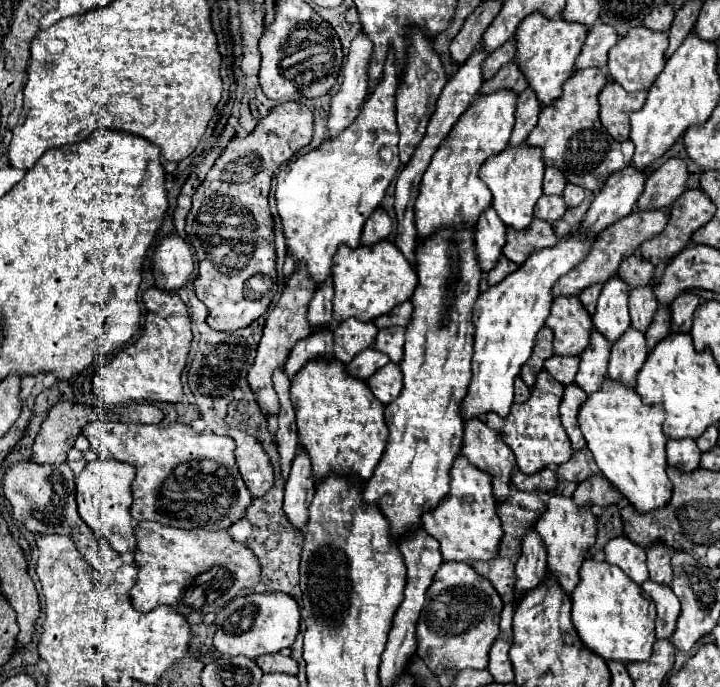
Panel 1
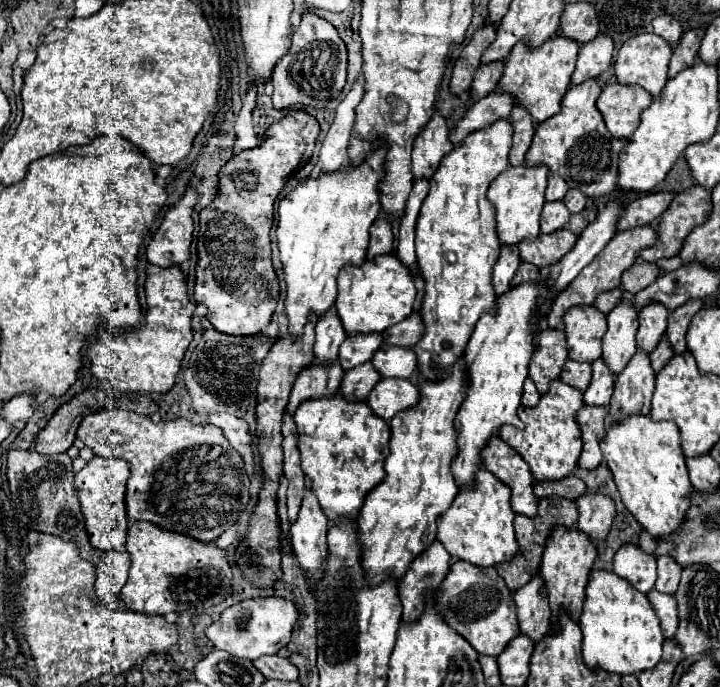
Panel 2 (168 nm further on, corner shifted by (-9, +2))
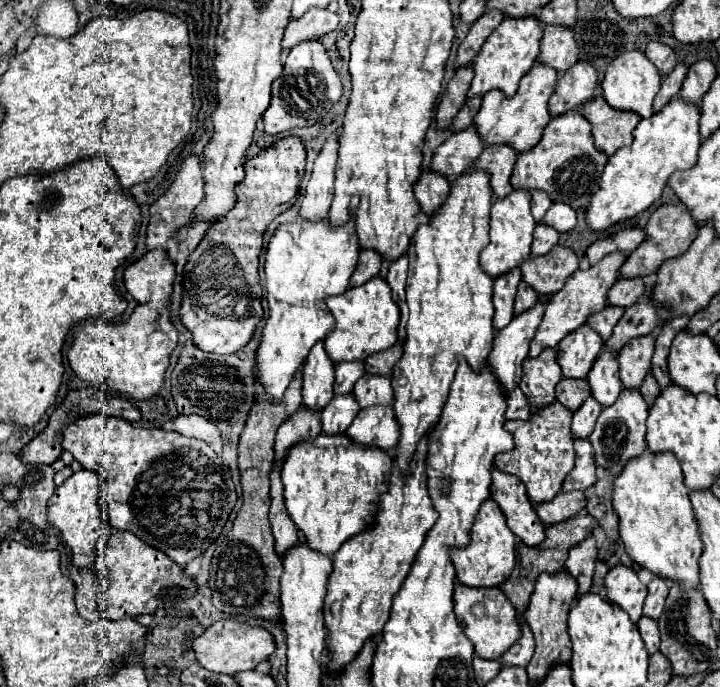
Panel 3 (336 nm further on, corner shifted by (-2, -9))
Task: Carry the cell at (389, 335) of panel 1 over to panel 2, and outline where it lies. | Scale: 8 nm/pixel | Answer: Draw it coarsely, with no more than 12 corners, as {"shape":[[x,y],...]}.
{"shape":[[382,345],[374,367],[382,377],[412,377],[414,349]]}

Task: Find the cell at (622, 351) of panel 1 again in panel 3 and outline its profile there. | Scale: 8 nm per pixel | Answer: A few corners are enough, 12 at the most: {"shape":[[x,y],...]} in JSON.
{"shape":[[623,390],[589,436],[595,464],[619,476],[647,452],[647,404]]}

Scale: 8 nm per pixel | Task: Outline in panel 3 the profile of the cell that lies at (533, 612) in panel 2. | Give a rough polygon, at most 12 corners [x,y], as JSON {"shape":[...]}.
{"shape":[[519,614],[523,636],[499,658],[503,666],[529,664],[535,640]]}

